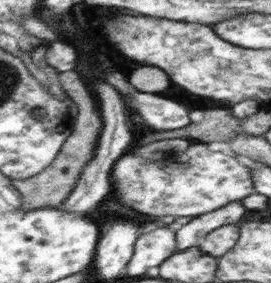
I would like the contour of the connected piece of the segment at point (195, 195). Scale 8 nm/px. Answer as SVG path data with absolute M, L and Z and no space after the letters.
M194 141L188 150L162 160L146 160L127 152L112 167L110 182L111 196L115 196L122 207L160 219L164 216L195 218L255 192L253 178L243 162L209 150L208 144Z

